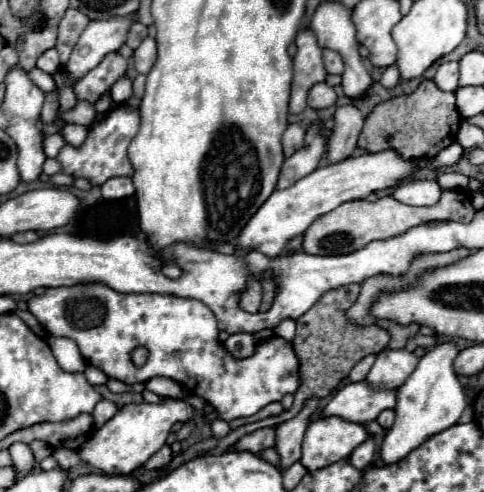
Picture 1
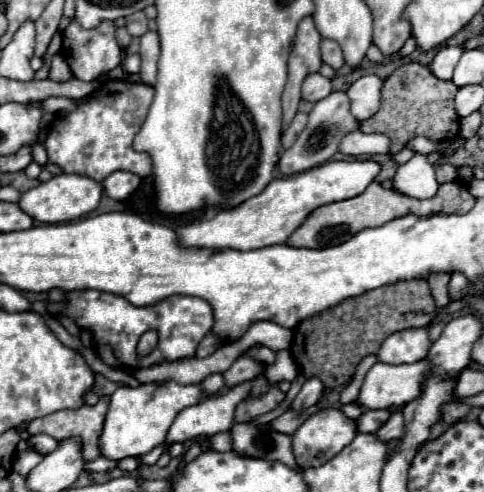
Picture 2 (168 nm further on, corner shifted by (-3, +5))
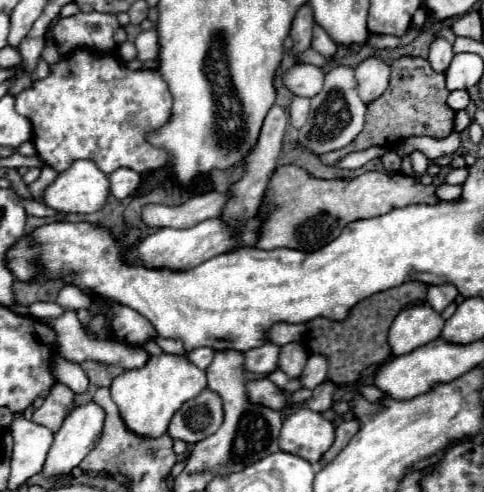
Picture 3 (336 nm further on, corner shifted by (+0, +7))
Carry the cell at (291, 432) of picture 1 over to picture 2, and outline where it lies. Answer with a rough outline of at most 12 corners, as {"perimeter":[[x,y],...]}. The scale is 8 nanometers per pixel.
{"perimeter":[[318,378],[306,380],[292,402],[302,412],[322,398],[324,386]]}

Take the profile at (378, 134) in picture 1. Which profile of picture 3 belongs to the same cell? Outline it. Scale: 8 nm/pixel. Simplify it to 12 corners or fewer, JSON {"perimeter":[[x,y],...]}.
{"perimeter":[[425,58],[391,64],[363,132],[323,164],[409,136],[453,132],[445,76]]}

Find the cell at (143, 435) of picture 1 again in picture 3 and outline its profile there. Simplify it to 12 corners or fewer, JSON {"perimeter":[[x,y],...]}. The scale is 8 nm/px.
{"perimeter":[[181,354],[151,356],[111,382],[129,430],[161,436],[207,388]]}

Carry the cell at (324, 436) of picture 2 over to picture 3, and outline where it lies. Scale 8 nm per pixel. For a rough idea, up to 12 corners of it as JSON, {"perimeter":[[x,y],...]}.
{"perimeter":[[299,408],[283,418],[279,448],[317,462],[335,428]]}

